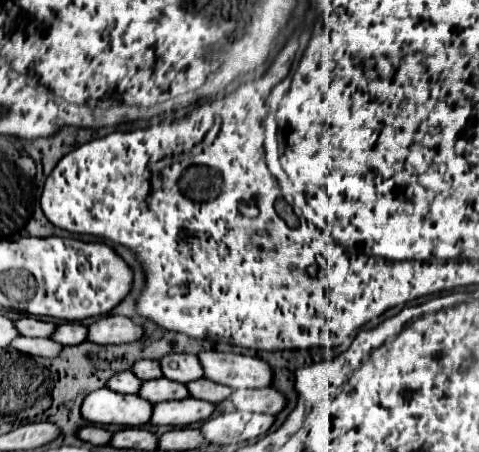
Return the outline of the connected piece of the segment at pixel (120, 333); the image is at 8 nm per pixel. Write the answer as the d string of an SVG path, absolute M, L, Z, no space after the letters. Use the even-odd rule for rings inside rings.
M102 316L88 326L88 340L94 344L124 344L142 336L142 328L126 316Z

